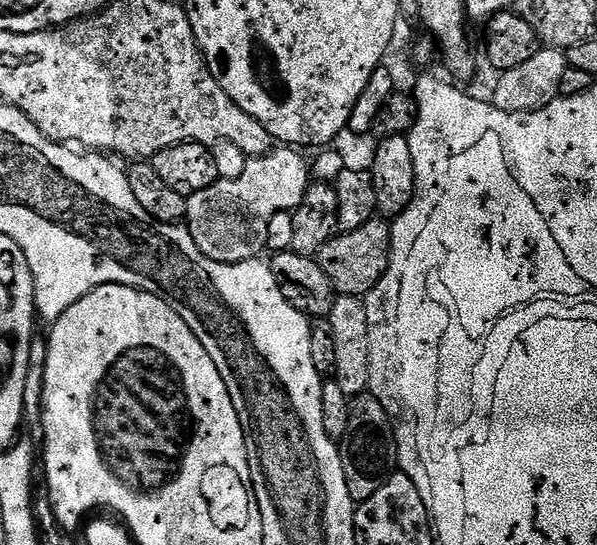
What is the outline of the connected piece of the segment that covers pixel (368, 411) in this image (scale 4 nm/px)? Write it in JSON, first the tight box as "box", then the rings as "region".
{"box":[338,394,396,504],"region":[[[355,394],[349,399],[348,424],[338,442],[338,451],[342,453],[348,492],[352,500],[355,504],[368,500],[368,496],[376,492],[378,483],[386,477],[396,462],[394,425],[390,423],[388,412],[384,412],[380,400],[376,400],[373,394]]]}

